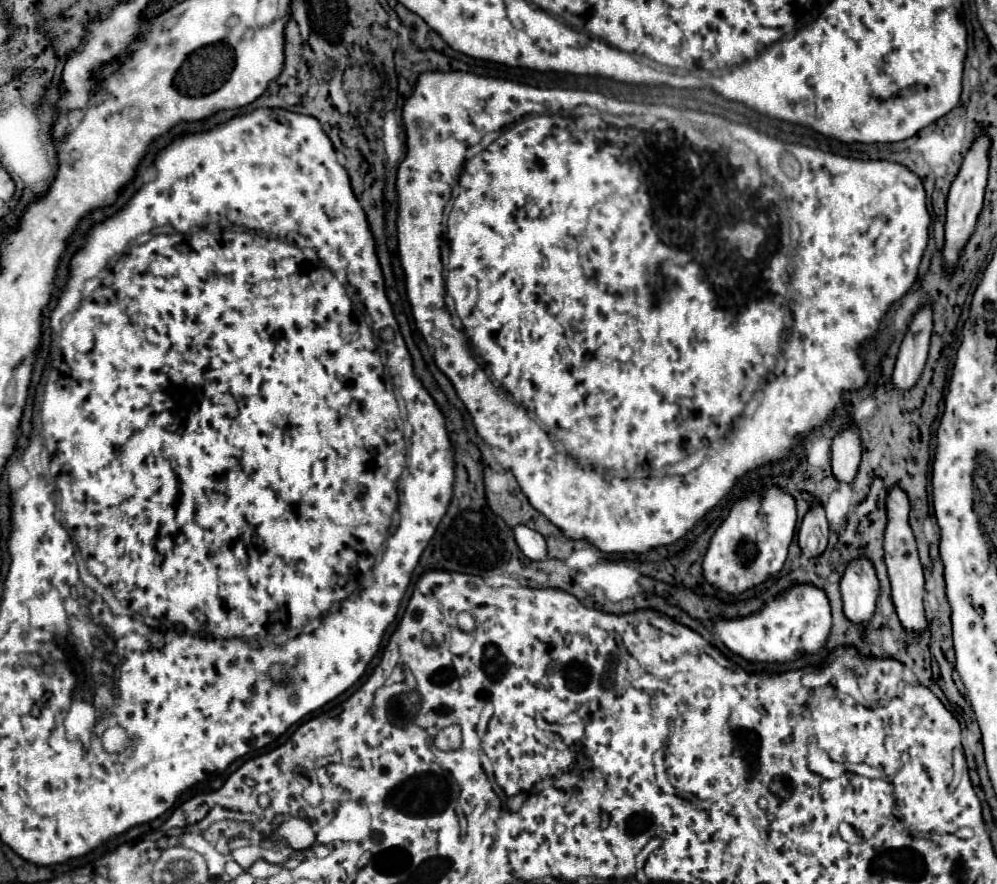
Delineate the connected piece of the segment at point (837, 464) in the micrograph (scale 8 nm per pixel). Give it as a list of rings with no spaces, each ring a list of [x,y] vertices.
[[[855,424],[847,426],[833,438],[833,476],[851,486],[861,462],[861,442]]]

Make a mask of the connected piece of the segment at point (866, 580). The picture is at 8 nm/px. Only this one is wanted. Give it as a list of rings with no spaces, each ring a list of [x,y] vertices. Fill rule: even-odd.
[[[863,556],[853,560],[841,578],[845,618],[853,624],[869,624],[875,614],[879,580],[873,564]]]

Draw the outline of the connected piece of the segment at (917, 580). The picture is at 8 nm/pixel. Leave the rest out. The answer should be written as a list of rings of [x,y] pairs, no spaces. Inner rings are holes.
[[[891,488],[887,496],[887,512],[889,522],[885,530],[885,562],[889,568],[889,580],[891,580],[891,592],[893,592],[893,604],[897,610],[897,616],[907,632],[923,634],[927,628],[927,620],[923,614],[923,568],[917,556],[915,538],[909,526],[909,500],[907,494],[901,488]]]

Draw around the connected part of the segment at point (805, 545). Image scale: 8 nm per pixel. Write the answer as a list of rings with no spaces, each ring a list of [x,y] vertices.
[[[815,502],[799,528],[801,554],[805,558],[817,558],[819,554],[823,554],[827,546],[827,536],[829,536],[829,526],[825,518],[825,508],[819,502]]]

